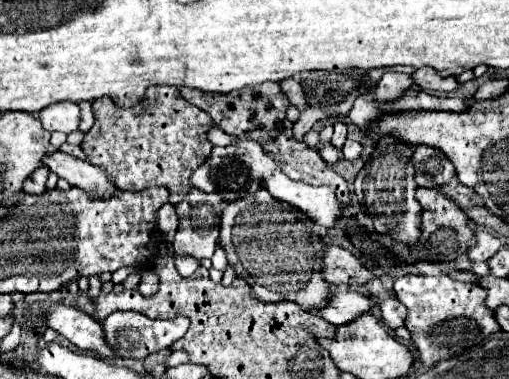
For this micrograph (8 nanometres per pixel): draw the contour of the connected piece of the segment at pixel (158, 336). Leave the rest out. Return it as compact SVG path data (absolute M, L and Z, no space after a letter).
M115 311L109 315L103 323L103 333L107 339L107 345L121 357L125 359L139 359L143 361L151 353L157 353L161 349L171 347L177 339L181 339L187 329L189 329L189 319L187 317L175 317L175 319L149 319L143 313L137 311Z

